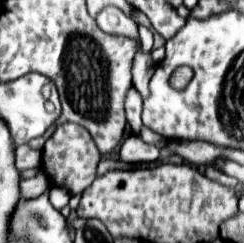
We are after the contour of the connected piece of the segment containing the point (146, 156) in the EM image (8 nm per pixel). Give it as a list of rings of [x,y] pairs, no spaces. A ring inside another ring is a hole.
[[[130,134],[120,146],[120,160],[128,162],[128,164],[154,162],[154,160],[158,160],[158,156],[160,156],[160,150],[156,146],[142,142],[136,134]]]

